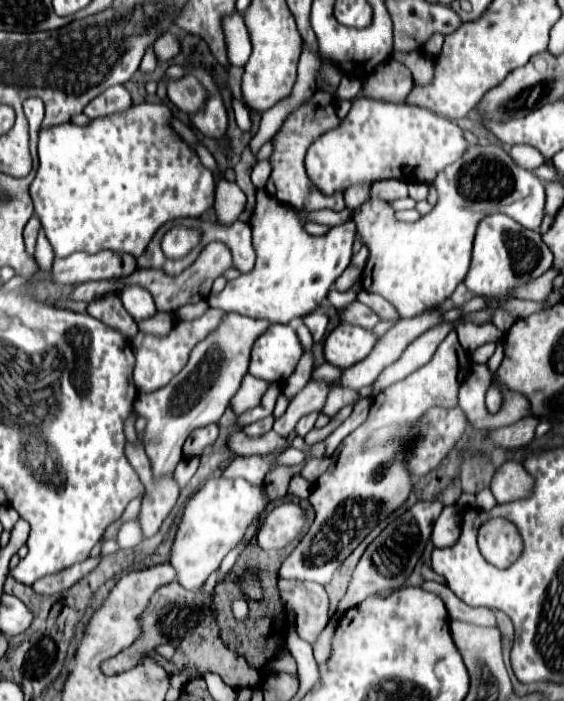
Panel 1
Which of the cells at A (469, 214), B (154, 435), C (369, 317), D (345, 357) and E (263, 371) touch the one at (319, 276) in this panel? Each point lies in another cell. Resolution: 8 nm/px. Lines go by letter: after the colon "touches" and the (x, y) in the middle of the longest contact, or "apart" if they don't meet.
A: touches (355, 226)
B: touches (249, 317)
C: apart
D: apart
E: touches (282, 323)

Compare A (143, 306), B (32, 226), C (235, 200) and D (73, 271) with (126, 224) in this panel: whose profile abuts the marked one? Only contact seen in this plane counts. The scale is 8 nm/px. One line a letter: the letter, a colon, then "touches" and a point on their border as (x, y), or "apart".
A: apart
B: touches (39, 218)
C: touches (213, 195)
D: touches (90, 253)

